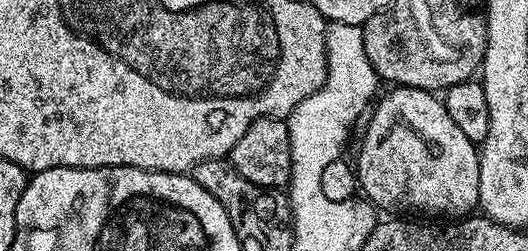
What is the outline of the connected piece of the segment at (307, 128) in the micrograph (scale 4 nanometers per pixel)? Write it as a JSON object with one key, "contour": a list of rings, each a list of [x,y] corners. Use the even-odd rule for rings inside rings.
{"contour":[[[341,21],[329,24],[326,31],[326,67],[328,70],[324,85],[302,99],[302,103],[298,103],[298,107],[294,107],[294,111],[286,118],[292,164],[286,192],[288,201],[292,204],[292,217],[300,217],[300,207],[304,207],[306,195],[322,195],[323,169],[328,164],[341,160],[343,153],[340,152],[343,151],[356,120],[365,116],[366,110],[377,96],[378,78],[370,59],[366,59],[366,43],[361,26]]]}

